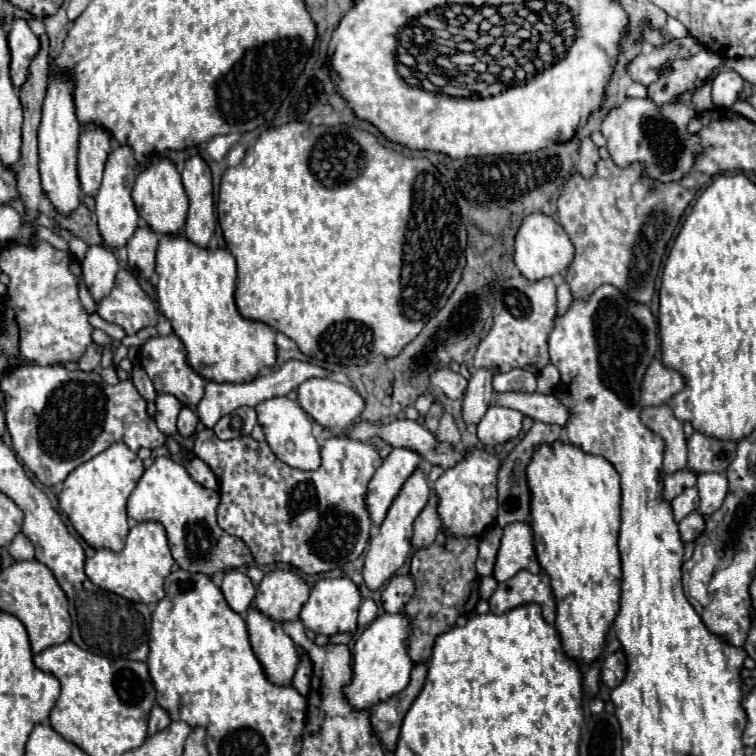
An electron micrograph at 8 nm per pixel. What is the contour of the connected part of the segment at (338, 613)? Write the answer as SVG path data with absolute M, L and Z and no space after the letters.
M334 577L334 579L320 579L312 591L310 599L302 605L300 619L306 625L306 629L318 633L318 635L336 635L356 629L358 619L358 607L360 607L360 591L348 577Z

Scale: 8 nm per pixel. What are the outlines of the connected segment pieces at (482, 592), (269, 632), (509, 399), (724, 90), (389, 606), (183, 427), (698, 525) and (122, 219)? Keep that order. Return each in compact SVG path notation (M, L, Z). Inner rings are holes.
M490 575L480 578L479 595L481 599L488 600L495 591L498 582Z
M250 607L246 615L250 643L260 659L268 679L276 685L288 685L298 665L298 651L294 641L284 633L282 625L258 609Z
M506 391L506 393L494 393L494 403L500 407L516 409L534 421L542 423L554 423L560 427L566 427L568 409L554 397L544 393L518 393L518 391Z
M730 69L720 71L712 81L714 105L720 109L730 109L730 105L738 99L744 85L746 85L746 81L736 71L730 71Z
M410 575L392 577L382 589L382 607L388 613L398 613L414 595L414 579Z
M182 407L180 415L178 415L178 433L180 433L182 437L192 435L192 433L196 431L196 423L198 423L196 413L194 413L192 409L188 409L188 407Z
M692 511L688 517L680 521L680 533L684 543L694 541L702 531L704 531L704 517L698 511Z
M116 145L108 155L108 161L104 167L104 179L102 179L100 191L96 195L98 229L100 229L100 235L104 237L104 243L114 249L126 245L138 227L138 213L136 213L136 207L130 197L130 191L136 181L136 165L138 165L138 161L134 159L132 149L128 145Z

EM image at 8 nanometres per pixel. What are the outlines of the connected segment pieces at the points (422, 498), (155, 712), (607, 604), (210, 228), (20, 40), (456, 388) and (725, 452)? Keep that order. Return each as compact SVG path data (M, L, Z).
M418 469L414 475L410 475L410 479L404 483L400 495L394 499L384 523L380 525L380 531L370 539L370 549L366 553L364 571L362 571L364 583L370 591L380 589L410 557L410 551L412 551L412 543L410 543L412 523L420 515L420 511L424 509L428 497L430 497L430 489L428 489L428 483L426 483L426 475Z
M156 705L156 707L152 709L152 713L150 713L150 721L148 721L148 733L150 733L150 735L154 735L154 733L158 733L158 731L166 729L166 727L170 725L170 721L172 721L172 719L170 719L168 711Z
M556 441L552 447L542 445L536 449L532 463L528 465L528 485L532 493L532 529L534 547L540 567L550 577L552 593L556 599L556 629L562 639L564 653L576 663L592 665L602 657L606 635L618 615L620 603L620 483L618 473L606 459L586 455L582 449Z
M194 155L186 161L182 171L182 183L190 199L184 235L192 243L206 247L214 233L216 217L214 217L214 199L212 199L212 173L200 155Z
M14 19L10 33L8 33L8 47L10 47L10 77L16 89L22 87L22 83L26 83L28 79L28 67L30 67L30 59L34 59L34 55L38 53L40 47L40 39L32 33L32 29L28 27L28 23L24 19Z
M444 367L444 369L434 371L434 375L430 375L430 385L438 387L450 399L458 399L468 387L468 381L460 373L454 373L452 369Z
M694 431L688 439L688 469L694 473L722 473L734 461L734 455L736 441L714 439L700 431Z

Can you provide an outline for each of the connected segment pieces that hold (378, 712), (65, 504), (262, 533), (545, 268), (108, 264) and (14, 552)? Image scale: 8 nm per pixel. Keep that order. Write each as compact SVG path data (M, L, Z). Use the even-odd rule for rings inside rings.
M416 663L410 675L410 683L404 691L400 691L398 695L392 695L390 699L376 703L370 709L370 719L372 719L372 727L378 735L378 739L384 743L386 749L394 751L398 735L400 735L400 727L402 727L402 719L406 715L406 711L410 709L412 701L418 697L418 693L424 687L426 681L426 663Z
M112 443L106 451L88 459L66 477L58 495L60 509L68 515L74 529L90 547L106 547L116 553L122 551L128 537L126 501L142 477L142 471L144 465L136 453L132 453L124 443Z
M202 429L196 433L194 455L202 459L216 475L220 487L220 505L218 505L218 525L242 539L254 561L258 565L286 563L294 565L304 573L324 573L344 567L348 561L354 561L362 555L368 537L370 537L370 515L366 511L366 487L374 471L380 467L380 451L372 443L362 443L350 437L330 437L324 441L320 455L322 463L316 471L302 471L282 463L268 447L266 441L258 443L252 437L238 437L222 441L214 435L212 429Z
M530 213L522 221L516 237L514 237L514 263L520 273L530 279L538 281L544 277L554 277L556 273L564 273L574 257L574 245L568 239L564 227L544 213Z
M90 245L80 265L82 265L86 287L92 293L92 297L96 301L104 299L112 291L116 273L120 269L114 253L104 245Z
M18 533L10 547L8 547L10 555L16 559L16 561L24 561L24 559L34 559L34 545L30 543L30 539L26 539L24 533Z

